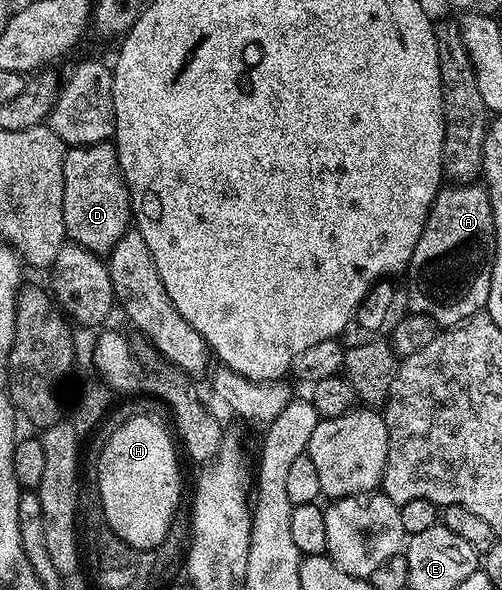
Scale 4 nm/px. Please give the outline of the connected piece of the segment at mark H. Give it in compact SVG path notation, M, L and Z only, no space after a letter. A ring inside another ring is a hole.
M149 414L133 416L109 435L107 442L99 450L98 456L101 457L97 460L95 487L100 496L102 513L109 524L109 529L131 547L156 550L159 542L167 538L167 530L171 526L173 515L177 513L182 503L181 468L177 465L179 448L174 437L171 432L169 437L168 430L151 417L152 415Z

